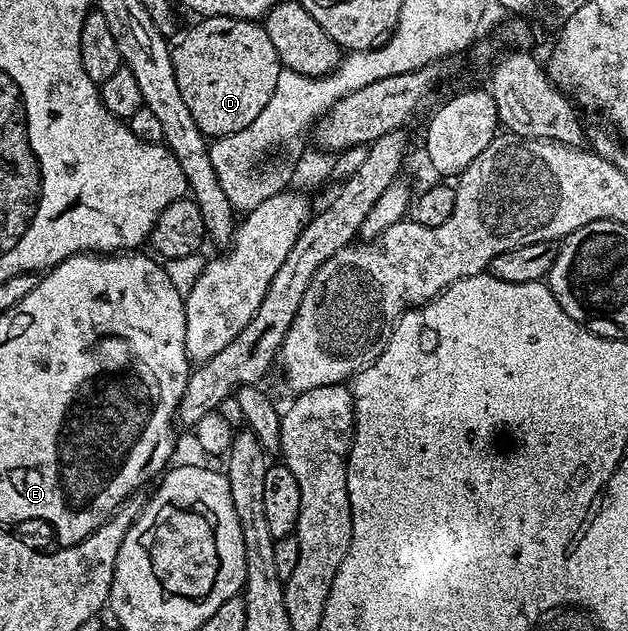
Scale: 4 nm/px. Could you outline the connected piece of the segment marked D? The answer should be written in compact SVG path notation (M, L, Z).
M204 16L172 48L172 67L184 104L206 138L237 133L267 105L283 70L275 45L257 21Z

